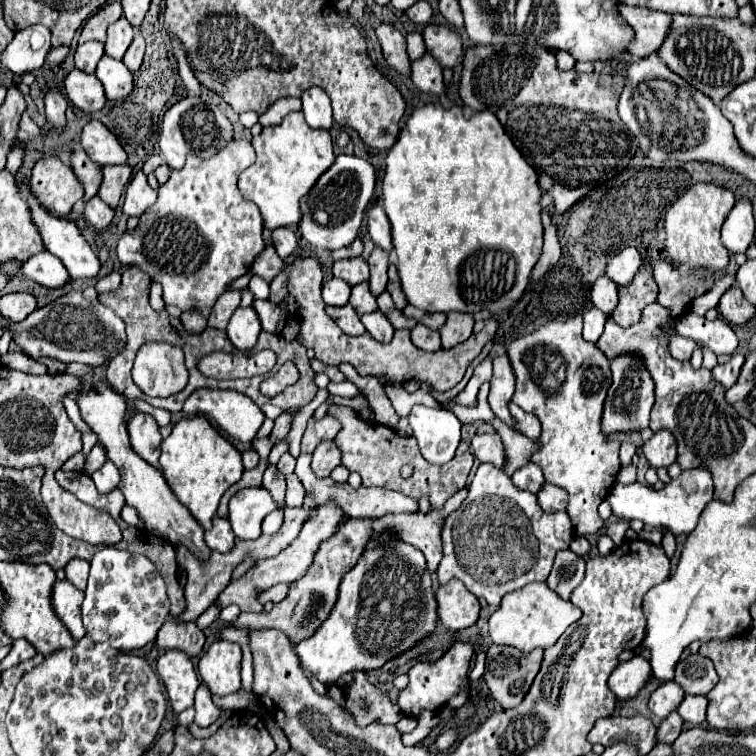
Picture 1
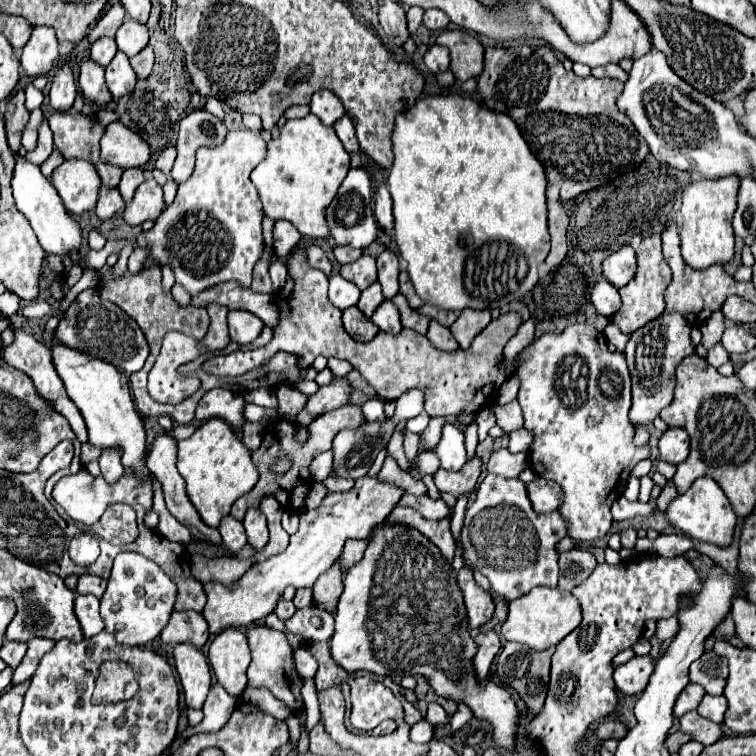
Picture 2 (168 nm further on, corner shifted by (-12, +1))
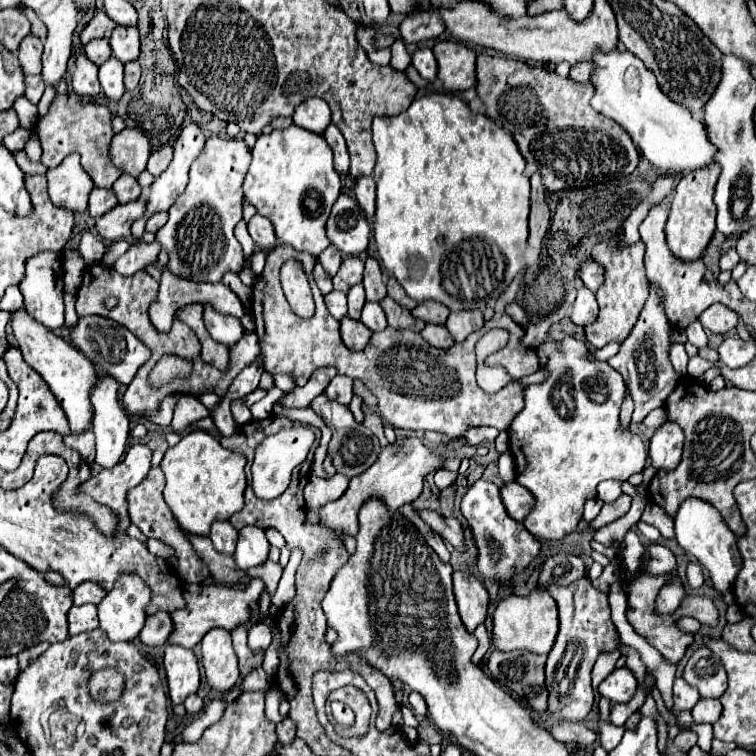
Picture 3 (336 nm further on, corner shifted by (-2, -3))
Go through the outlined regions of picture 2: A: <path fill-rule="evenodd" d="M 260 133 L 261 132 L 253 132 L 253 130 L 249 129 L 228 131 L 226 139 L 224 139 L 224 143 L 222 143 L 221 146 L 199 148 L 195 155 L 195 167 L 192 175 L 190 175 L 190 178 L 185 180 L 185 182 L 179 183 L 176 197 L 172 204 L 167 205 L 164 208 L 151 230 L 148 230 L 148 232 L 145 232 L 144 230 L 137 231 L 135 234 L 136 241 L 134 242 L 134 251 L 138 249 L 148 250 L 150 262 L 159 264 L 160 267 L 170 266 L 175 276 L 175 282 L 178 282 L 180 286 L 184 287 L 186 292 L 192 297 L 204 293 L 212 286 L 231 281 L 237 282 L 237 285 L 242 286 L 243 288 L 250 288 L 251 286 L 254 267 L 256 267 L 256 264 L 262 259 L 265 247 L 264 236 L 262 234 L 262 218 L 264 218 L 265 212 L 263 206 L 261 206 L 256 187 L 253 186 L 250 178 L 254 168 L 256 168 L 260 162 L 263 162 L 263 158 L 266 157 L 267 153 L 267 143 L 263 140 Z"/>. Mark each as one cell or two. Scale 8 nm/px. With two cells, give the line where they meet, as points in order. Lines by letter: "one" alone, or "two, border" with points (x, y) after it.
A: one

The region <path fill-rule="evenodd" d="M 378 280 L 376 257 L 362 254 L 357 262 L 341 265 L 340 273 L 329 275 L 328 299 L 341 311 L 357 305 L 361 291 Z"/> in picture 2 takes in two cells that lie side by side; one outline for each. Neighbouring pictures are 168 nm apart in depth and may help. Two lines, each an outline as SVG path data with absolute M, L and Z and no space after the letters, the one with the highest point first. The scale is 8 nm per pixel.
M362 254L357 262L341 265L340 276L354 282L360 291L366 290L378 280L376 257Z
M340 273L329 275L328 299L332 305L341 311L347 310L350 306L357 305L361 291L354 282L340 276Z

